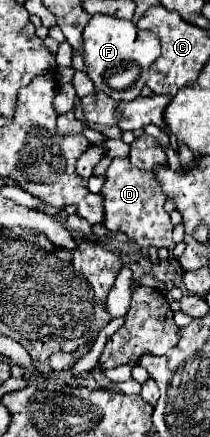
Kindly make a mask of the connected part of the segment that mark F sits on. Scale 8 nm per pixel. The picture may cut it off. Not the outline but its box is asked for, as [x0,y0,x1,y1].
[82,16,160,102]

